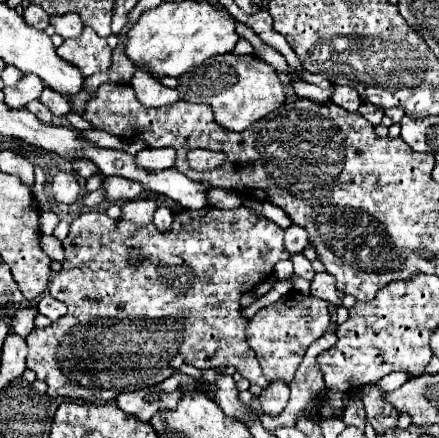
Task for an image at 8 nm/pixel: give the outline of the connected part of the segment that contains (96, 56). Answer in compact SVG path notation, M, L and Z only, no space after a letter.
M84 28L82 36L76 40L64 40L56 50L60 58L76 66L84 76L106 72L112 64L112 50L106 44L106 38L100 38L92 28Z

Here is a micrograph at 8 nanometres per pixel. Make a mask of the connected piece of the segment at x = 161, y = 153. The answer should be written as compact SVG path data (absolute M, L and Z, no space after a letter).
M146 148L136 154L136 164L140 164L140 168L148 168L148 172L154 172L154 170L172 168L174 158L176 152L172 148L156 148L156 150Z

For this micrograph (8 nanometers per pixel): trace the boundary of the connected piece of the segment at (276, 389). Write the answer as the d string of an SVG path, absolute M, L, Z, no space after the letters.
M280 380L272 382L272 384L260 394L260 398L258 398L260 404L262 404L264 414L268 414L268 416L278 416L278 414L286 408L288 394L290 394L290 388L288 388L284 382L280 382Z

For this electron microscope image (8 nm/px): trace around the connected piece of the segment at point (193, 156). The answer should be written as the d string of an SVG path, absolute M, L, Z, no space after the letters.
M194 148L188 150L188 164L192 170L204 172L204 170L212 170L224 164L226 154L224 152L212 152L208 148Z

